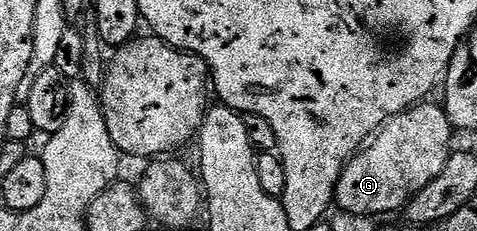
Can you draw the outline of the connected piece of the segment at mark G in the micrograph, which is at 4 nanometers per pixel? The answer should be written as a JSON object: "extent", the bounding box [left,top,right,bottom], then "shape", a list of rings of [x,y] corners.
{"extent":[336,101,455,215],"shape":[[[433,101],[419,103],[401,115],[396,115],[372,136],[368,146],[358,151],[343,169],[337,182],[336,206],[341,206],[349,215],[385,215],[388,211],[400,212],[424,187],[431,185],[431,181],[435,181],[439,173],[443,173],[443,165],[447,165],[451,148],[454,146],[453,135],[455,136],[455,128],[450,123],[444,106],[437,104],[436,107]]]}

